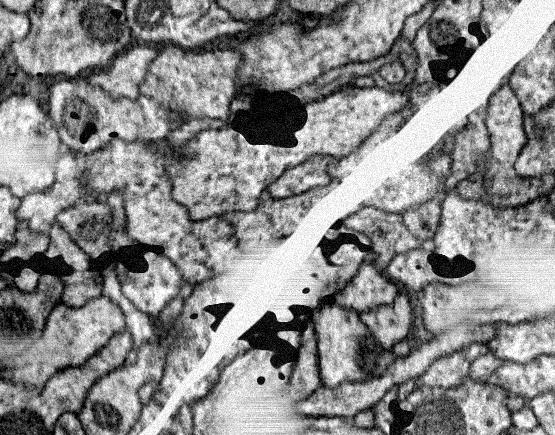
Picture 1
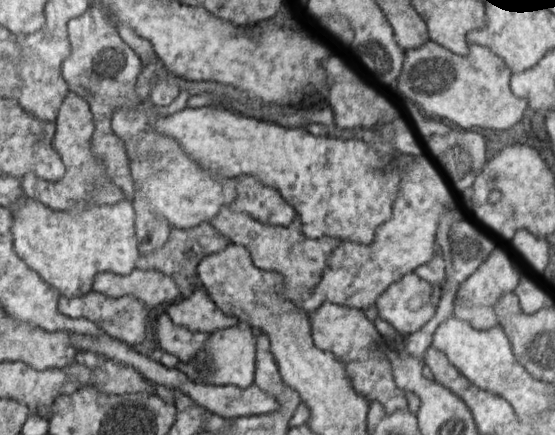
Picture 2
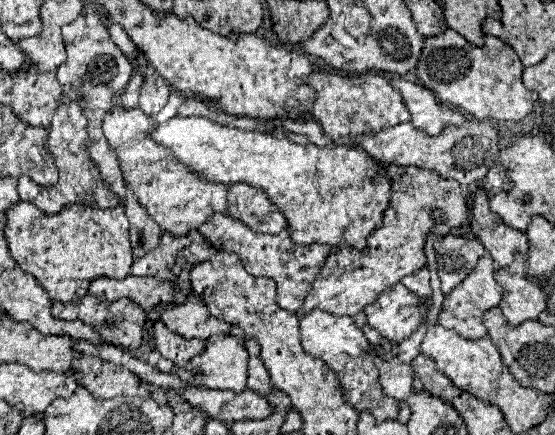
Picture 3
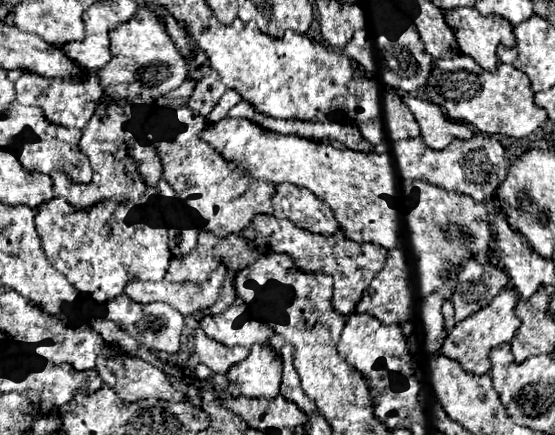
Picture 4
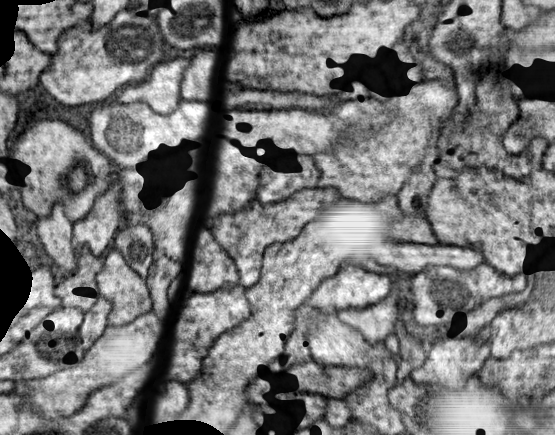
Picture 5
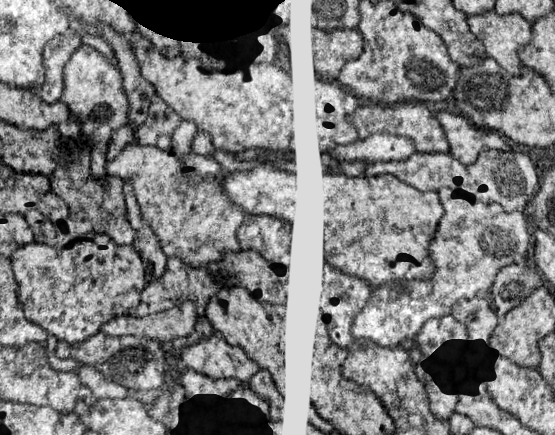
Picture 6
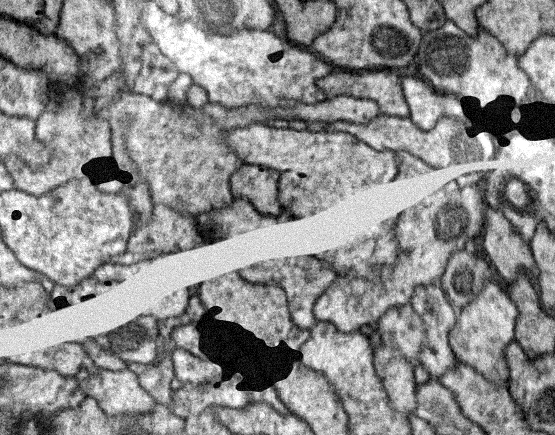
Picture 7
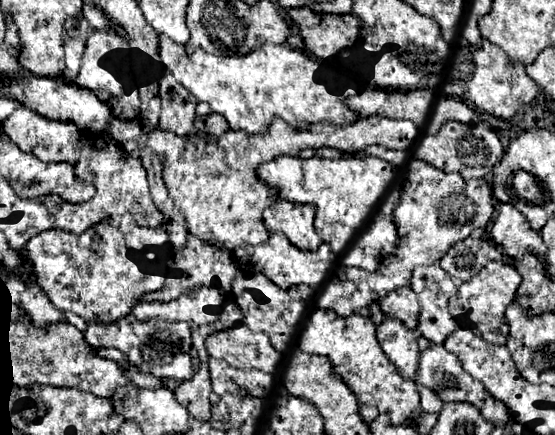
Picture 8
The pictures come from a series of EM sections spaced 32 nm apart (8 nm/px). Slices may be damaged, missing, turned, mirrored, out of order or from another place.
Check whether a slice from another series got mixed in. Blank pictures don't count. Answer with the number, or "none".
none

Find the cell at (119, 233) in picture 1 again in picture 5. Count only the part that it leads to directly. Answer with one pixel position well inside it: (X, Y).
(165, 271)

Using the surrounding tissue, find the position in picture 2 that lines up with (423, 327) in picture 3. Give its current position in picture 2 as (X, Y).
(435, 318)

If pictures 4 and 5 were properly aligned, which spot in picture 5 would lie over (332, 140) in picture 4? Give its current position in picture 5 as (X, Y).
(250, 105)

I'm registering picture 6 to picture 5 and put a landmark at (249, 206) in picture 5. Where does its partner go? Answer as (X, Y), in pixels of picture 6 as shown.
(332, 269)

